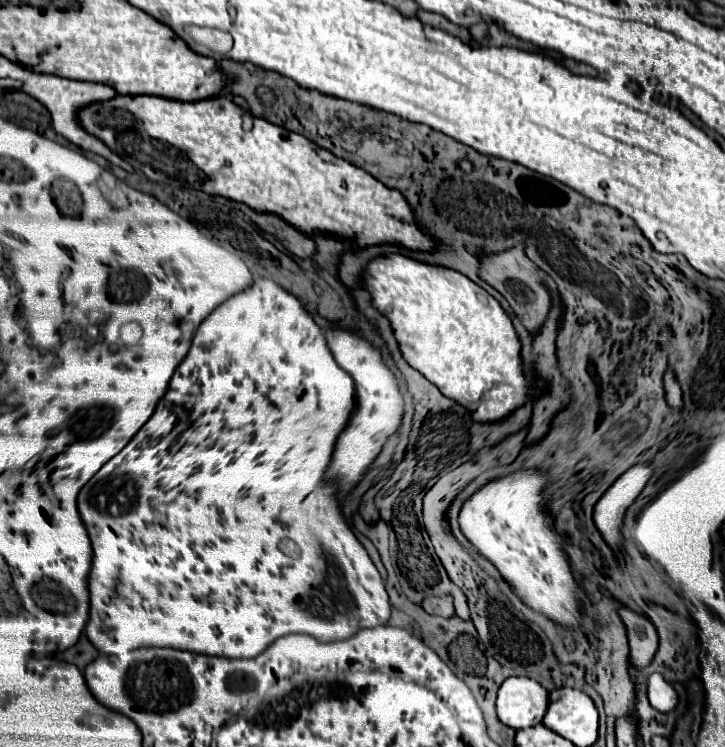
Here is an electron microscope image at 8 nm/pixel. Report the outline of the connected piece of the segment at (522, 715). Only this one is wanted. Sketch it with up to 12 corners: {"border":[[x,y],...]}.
{"border":[[520,676],[502,682],[500,722],[514,730],[542,722],[548,690]]}

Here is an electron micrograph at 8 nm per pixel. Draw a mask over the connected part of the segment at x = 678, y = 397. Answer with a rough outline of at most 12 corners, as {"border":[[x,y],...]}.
{"border":[[672,370],[664,374],[664,396],[670,408],[682,408],[680,384]]}

